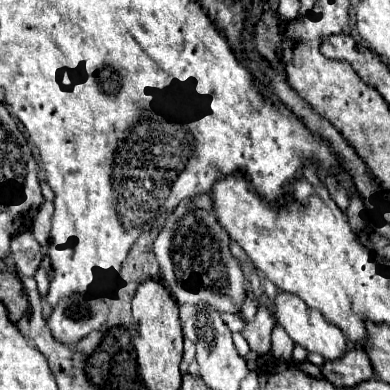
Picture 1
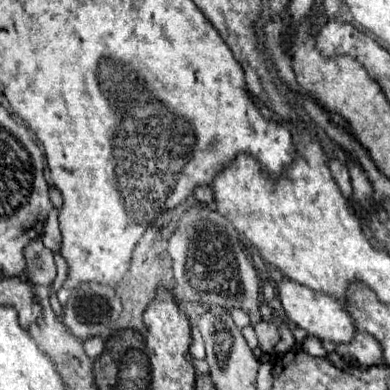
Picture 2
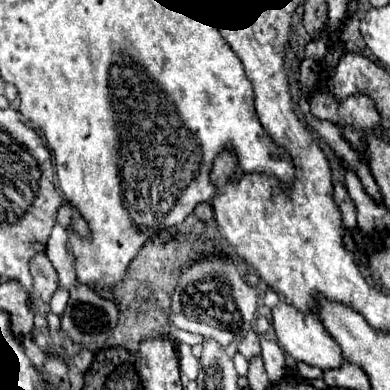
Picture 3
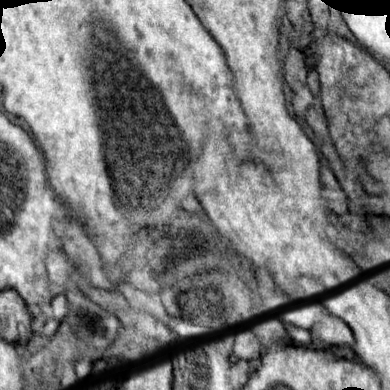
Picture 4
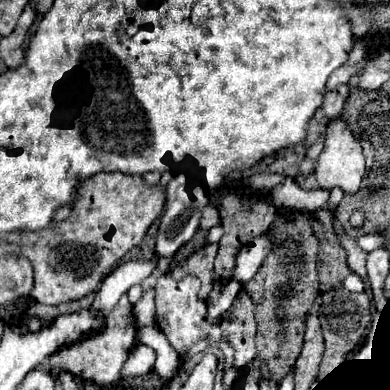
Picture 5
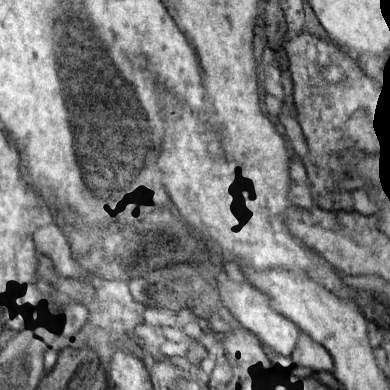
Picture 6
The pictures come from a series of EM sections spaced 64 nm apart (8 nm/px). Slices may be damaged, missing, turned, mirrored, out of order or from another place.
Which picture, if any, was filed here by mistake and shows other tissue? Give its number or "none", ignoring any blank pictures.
5

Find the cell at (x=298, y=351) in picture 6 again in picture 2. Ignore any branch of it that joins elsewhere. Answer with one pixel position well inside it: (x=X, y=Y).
(x=364, y=351)

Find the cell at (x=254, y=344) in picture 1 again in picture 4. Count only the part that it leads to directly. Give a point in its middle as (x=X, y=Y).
(x=247, y=347)

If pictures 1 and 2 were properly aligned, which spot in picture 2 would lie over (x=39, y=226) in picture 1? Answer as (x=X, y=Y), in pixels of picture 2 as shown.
(x=47, y=228)

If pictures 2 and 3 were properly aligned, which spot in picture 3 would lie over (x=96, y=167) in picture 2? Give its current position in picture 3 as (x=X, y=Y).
(x=104, y=179)

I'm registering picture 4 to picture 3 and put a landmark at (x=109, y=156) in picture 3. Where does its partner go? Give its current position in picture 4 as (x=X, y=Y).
(x=98, y=155)

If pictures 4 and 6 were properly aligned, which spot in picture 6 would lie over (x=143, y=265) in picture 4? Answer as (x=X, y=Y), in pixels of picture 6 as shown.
(x=113, y=258)

